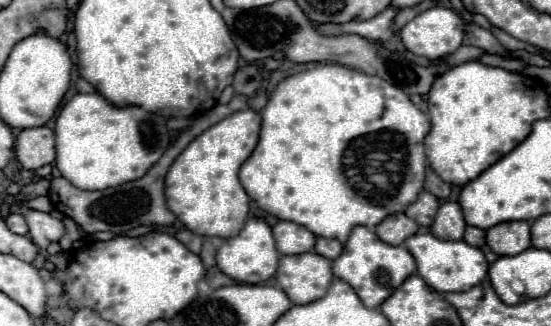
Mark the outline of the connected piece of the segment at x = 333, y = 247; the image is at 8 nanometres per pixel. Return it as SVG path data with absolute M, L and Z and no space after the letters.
M318 238L316 240L316 252L322 254L322 256L326 256L328 260L338 258L342 254L342 248L344 246L338 240L326 240L326 238Z

